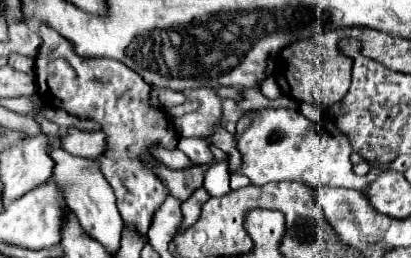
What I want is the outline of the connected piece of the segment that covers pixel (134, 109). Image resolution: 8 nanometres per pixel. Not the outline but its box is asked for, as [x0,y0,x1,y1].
[35,23,177,235]

